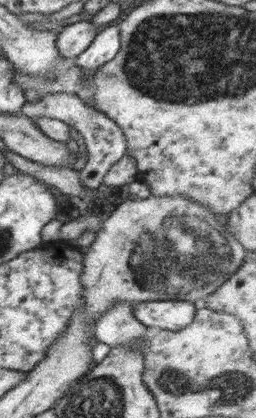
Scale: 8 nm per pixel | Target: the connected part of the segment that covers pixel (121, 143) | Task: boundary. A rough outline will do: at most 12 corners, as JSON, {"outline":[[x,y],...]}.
{"outline":[[44,94],[21,114],[72,125],[89,157],[79,177],[96,190],[127,152],[123,130],[78,95]]}

